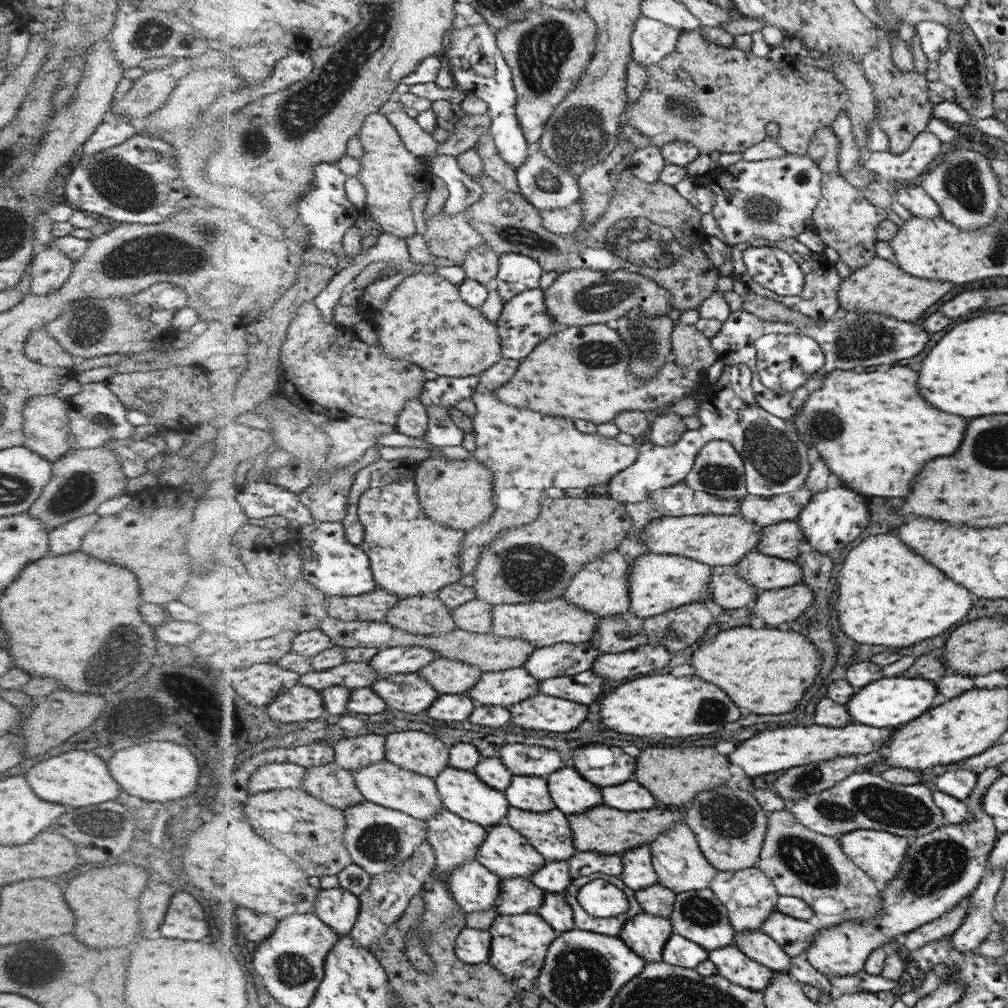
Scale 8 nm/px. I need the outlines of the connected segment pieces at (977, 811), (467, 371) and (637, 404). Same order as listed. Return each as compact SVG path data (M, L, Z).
M987 768L977 776L977 784L973 792L965 798L965 803L971 812L971 819L960 824L944 824L932 833L915 838L909 843L909 850L905 854L901 873L884 886L880 886L881 897L883 898L883 912L875 918L863 920L863 922L844 921L831 928L822 928L815 935L815 942L805 951L807 960L827 976L854 976L865 968L866 961L869 960L870 953L878 947L893 941L896 938L902 939L906 933L920 928L926 923L940 918L944 913L948 913L961 901L973 892L981 884L982 878L988 872L989 855L996 848L997 837L996 827L992 823L993 815L987 812L982 806L981 800L985 792L997 778L1002 775L997 769Z
M439 272L416 273L408 276L400 285L398 285L389 296L387 303L381 309L370 308L368 312L368 322L373 324L378 329L379 347L383 348L385 355L390 358L400 358L406 360L411 364L417 364L426 370L432 370L439 376L448 377L469 377L477 376L484 373L490 366L496 365L501 360L503 354L501 353L501 339L500 332L497 330L497 325L491 323L489 318L478 307L470 306L469 302L461 295L461 286L454 284L449 278L442 276Z
M606 323L559 327L558 332L538 344L528 356L520 360L515 376L496 392L494 396L502 402L535 410L548 416L562 416L573 420L588 420L600 425L613 421L618 413L626 411L667 410L678 400L684 398L684 394L690 394L697 389L698 384L704 380L704 370L692 370L681 366L675 361L667 362L655 376L649 378L637 378L633 374L631 351L628 343L621 338L617 329L609 328Z

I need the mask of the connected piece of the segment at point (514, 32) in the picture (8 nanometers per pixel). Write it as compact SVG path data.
M542 3L540 8L526 12L525 20L514 21L495 33L501 53L513 71L513 85L517 91L517 119L520 120L525 139L529 144L540 142L549 119L569 96L569 92L577 88L577 82L596 52L597 23L581 3L576 11L554 8Z

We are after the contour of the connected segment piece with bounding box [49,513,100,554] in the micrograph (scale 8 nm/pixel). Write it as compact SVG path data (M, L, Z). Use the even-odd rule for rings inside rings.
M92 513L61 524L49 533L49 552L51 554L70 554L81 550L84 535L99 519L97 513Z

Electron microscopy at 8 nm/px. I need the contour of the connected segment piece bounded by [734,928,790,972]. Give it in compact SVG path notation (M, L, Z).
M762 928L759 930L747 930L736 932L734 944L744 951L750 958L764 963L770 970L775 972L789 972L790 956L770 935Z

